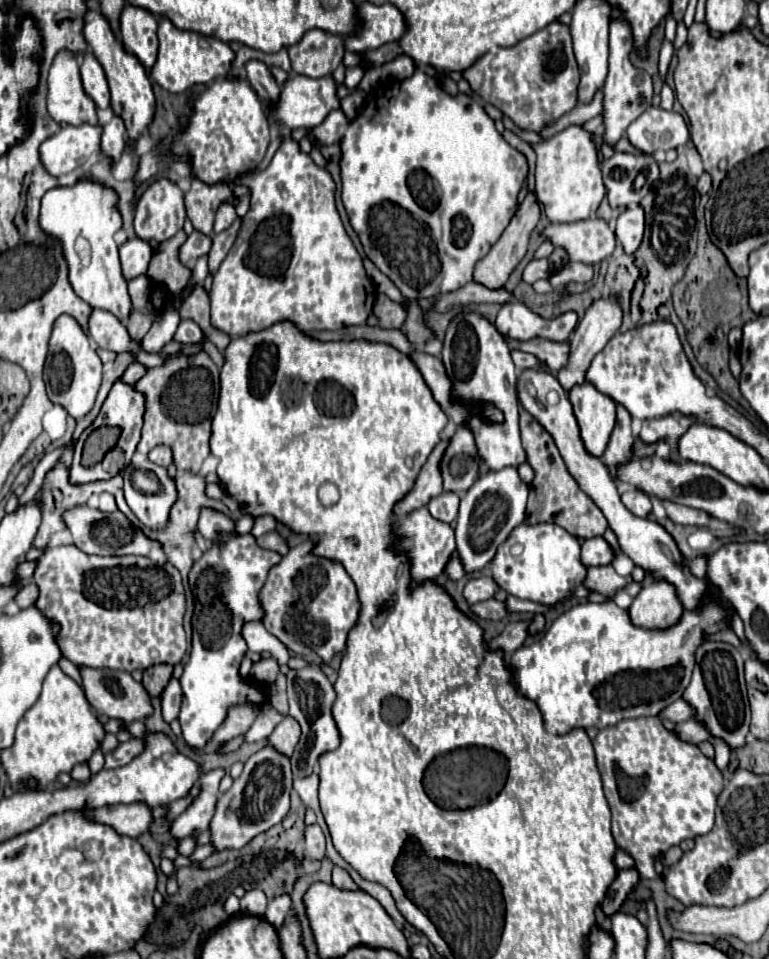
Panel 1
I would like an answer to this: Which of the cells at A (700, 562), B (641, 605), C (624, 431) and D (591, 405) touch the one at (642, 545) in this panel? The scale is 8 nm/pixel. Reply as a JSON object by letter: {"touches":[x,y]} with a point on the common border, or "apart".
{"A":{"touches":[691,572]},"B":{"touches":[675,589]},"C":{"touches":[605,464]},"D":{"touches":[579,428]}}

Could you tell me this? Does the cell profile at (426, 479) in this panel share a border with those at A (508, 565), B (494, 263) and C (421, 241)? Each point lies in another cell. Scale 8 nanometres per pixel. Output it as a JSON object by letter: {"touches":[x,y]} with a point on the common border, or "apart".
{"A":"apart","B":"apart","C":"apart"}

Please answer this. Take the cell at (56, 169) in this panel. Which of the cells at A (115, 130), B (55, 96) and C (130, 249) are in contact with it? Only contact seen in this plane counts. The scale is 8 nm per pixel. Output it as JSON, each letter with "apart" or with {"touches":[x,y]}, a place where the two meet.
{"A":{"touches":[100,137]},"B":{"touches":[80,124]},"C":"apart"}

